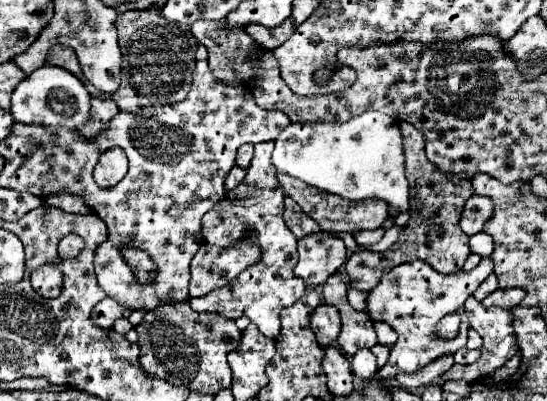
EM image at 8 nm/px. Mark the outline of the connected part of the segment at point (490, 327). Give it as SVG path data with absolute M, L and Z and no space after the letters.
M469 297L465 301L465 313L469 319L469 325L481 335L483 339L483 347L481 347L481 357L479 361L471 363L471 365L453 365L449 371L445 371L443 375L437 377L437 383L445 383L451 379L465 379L467 383L475 383L477 379L491 375L495 369L503 367L515 353L517 353L517 337L513 333L513 313L501 307L483 307L475 297Z

